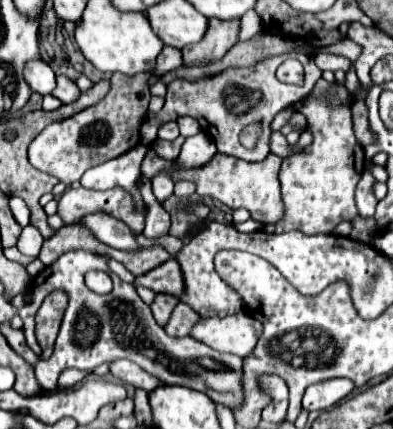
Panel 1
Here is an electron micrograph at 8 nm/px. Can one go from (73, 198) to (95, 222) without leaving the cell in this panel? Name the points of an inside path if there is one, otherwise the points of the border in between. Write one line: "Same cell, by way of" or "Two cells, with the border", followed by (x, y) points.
Two cells, with the border (76, 224), (83, 215), (102, 211), (123, 221), (136, 234)

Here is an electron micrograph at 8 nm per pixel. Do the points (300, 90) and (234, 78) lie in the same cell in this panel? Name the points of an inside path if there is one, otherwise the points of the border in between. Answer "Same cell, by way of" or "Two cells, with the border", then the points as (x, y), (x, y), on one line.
Same cell, by way of (267, 89)

